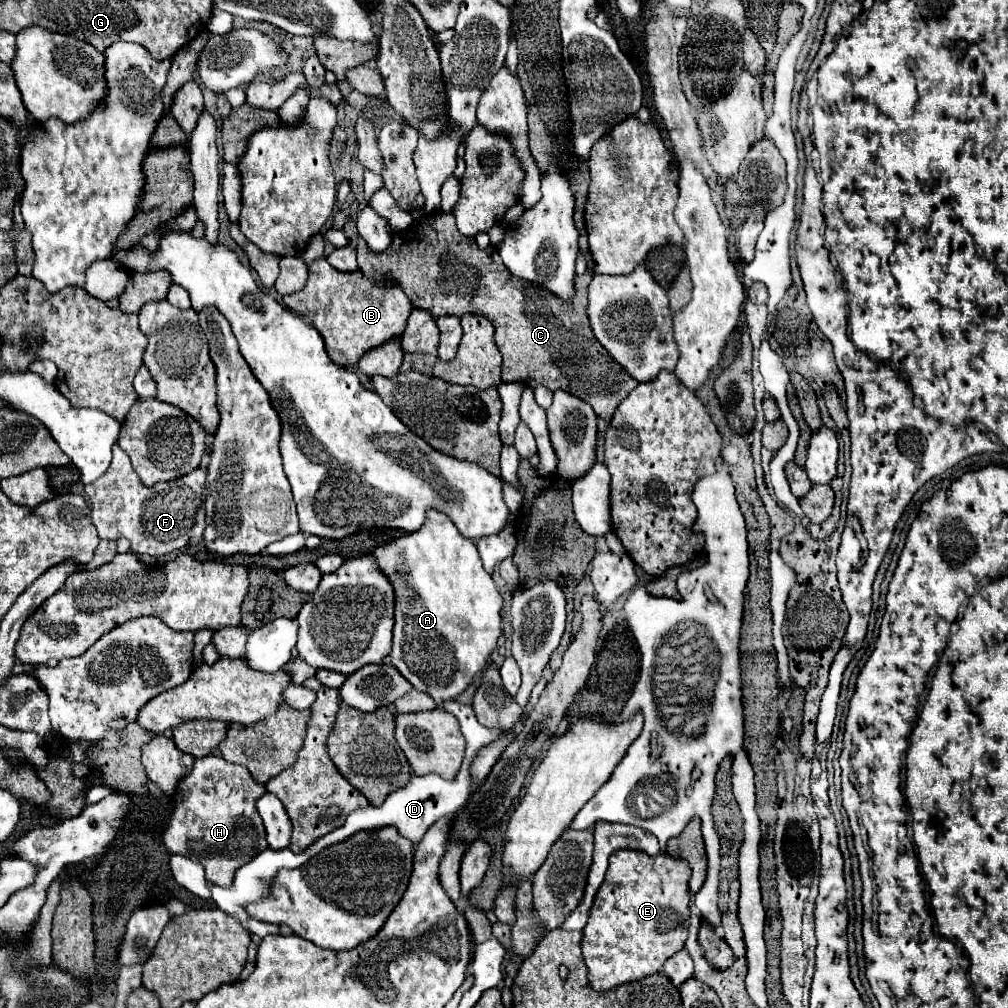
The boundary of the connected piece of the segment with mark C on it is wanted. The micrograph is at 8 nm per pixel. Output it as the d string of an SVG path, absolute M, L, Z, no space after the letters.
M433 213L431 225L427 221L415 221L409 229L397 231L393 235L393 243L383 253L369 251L369 247L359 239L357 263L359 263L359 271L371 281L391 281L403 287L413 307L429 311L435 319L441 315L461 317L465 313L477 313L487 317L495 327L495 345L503 355L503 367L501 367L503 381L519 381L533 389L537 385L543 385L549 391L563 389L589 403L597 413L597 417L605 419L607 423L611 421L613 411L625 399L625 395L629 395L629 391L639 385L631 375L627 375L627 371L623 371L611 359L611 355L597 343L591 331L585 309L587 309L587 287L593 277L593 271L575 275L573 279L575 295L573 299L569 299L569 303L565 303L565 299L557 299L557 295L549 295L543 287L537 287L535 283L525 283L523 279L509 275L509 269L503 265L503 261L497 255L497 247L479 249L475 239L469 239L457 231L453 213Z

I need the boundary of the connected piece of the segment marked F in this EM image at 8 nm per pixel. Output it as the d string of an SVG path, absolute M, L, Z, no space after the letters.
M115 443L109 471L91 485L85 493L91 499L91 519L101 539L117 541L121 537L131 541L135 555L159 557L173 551L183 551L187 545L197 545L205 529L205 477L207 467L199 465L189 475L173 481L161 481L145 487L131 467L127 453Z

